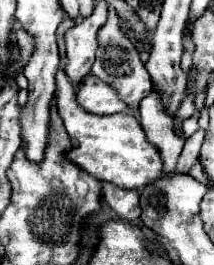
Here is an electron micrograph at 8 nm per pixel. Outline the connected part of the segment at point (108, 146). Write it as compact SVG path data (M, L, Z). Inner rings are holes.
M63 69L55 75L55 107L65 123L73 147L65 151L65 157L77 167L87 171L99 181L113 183L121 189L143 189L143 185L155 181L161 175L161 157L153 145L145 139L145 133L137 117L129 113L117 115L93 115L83 111L75 101L75 87L69 83Z

